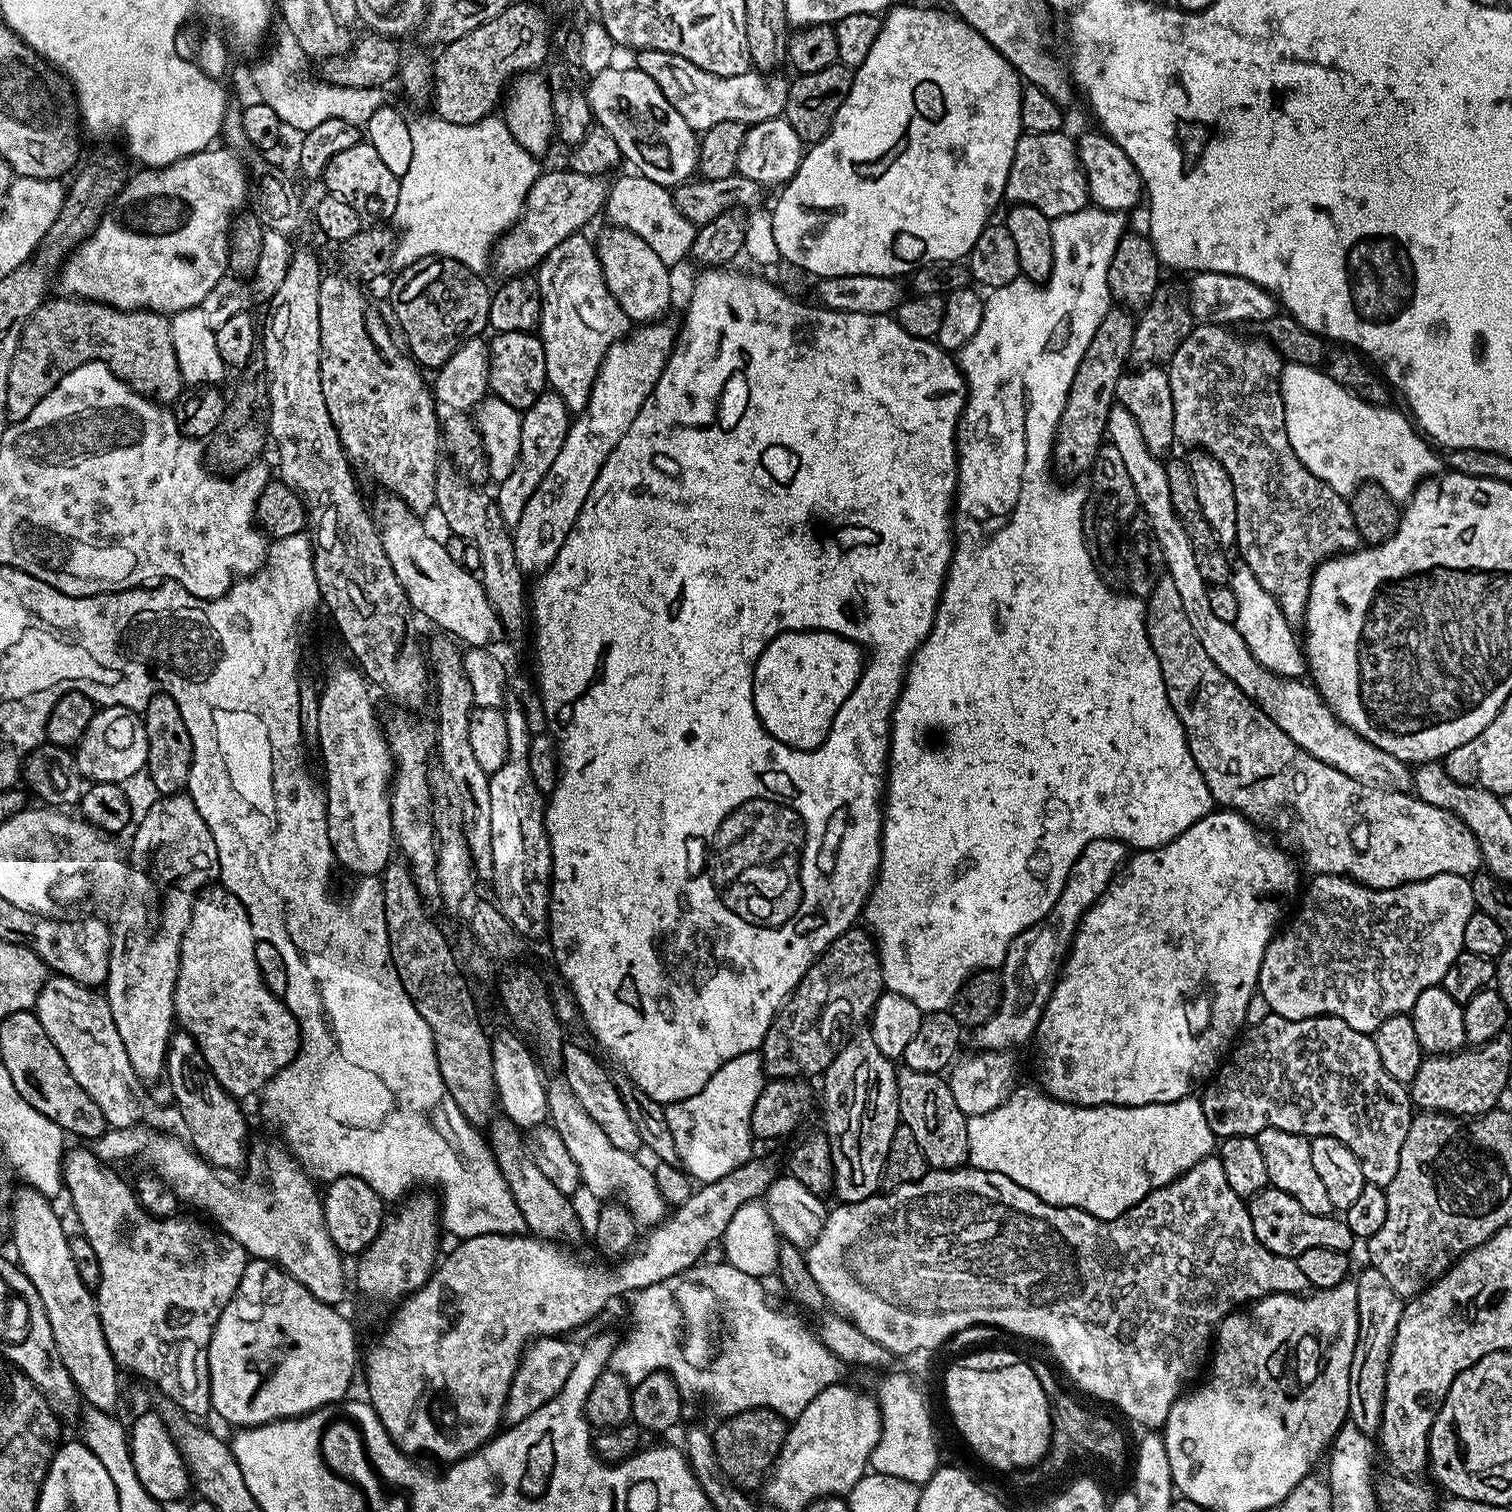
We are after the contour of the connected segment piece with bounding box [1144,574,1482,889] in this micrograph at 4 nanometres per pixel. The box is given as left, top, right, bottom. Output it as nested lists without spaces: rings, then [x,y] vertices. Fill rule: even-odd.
[[[1166,574],[1161,575],[1157,579],[1156,585],[1152,587],[1152,593],[1146,598],[1144,621],[1148,627],[1150,646],[1154,646],[1154,654],[1158,654],[1158,666],[1162,670],[1162,678],[1164,679],[1166,694],[1168,695],[1168,704],[1178,714],[1188,739],[1190,754],[1194,758],[1194,762],[1198,766],[1206,786],[1210,790],[1213,801],[1221,809],[1239,812],[1240,815],[1245,816],[1247,820],[1251,820],[1257,826],[1265,824],[1266,827],[1273,828],[1280,835],[1281,841],[1279,840],[1279,843],[1285,849],[1291,850],[1293,853],[1300,852],[1305,866],[1310,870],[1309,873],[1348,877],[1370,888],[1400,887],[1403,884],[1414,883],[1417,880],[1434,878],[1435,875],[1460,875],[1468,878],[1481,871],[1482,861],[1478,842],[1474,838],[1474,834],[1470,834],[1466,822],[1462,822],[1450,809],[1430,806],[1425,800],[1406,792],[1391,792],[1388,788],[1375,788],[1369,784],[1358,782],[1354,778],[1347,776],[1347,774],[1342,774],[1342,770],[1334,770],[1334,766],[1326,766],[1326,762],[1318,762],[1318,758],[1314,758],[1314,754],[1306,754],[1306,750],[1302,750],[1302,746],[1295,744],[1257,706],[1254,700],[1249,698],[1237,684],[1230,682],[1224,677],[1222,670],[1218,670],[1218,666],[1214,666],[1214,662],[1210,662],[1210,654],[1206,654],[1206,650],[1202,647],[1202,642],[1198,642],[1198,634],[1194,634],[1194,629],[1190,627],[1190,621],[1186,618],[1186,609],[1182,607],[1182,597],[1179,596],[1177,588],[1174,587],[1174,582]]]

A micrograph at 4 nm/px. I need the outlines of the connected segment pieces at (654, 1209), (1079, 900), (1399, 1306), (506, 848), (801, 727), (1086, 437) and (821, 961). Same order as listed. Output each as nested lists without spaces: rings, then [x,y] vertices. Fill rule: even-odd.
[[[562,1078],[548,1080],[548,1120],[562,1134],[562,1142],[570,1150],[574,1162],[578,1162],[580,1171],[580,1182],[583,1191],[590,1195],[597,1196],[600,1202],[607,1201],[612,1188],[620,1191],[619,1199],[630,1210],[630,1214],[636,1219],[637,1225],[655,1226],[664,1219],[666,1215],[666,1201],[663,1194],[656,1185],[656,1174],[651,1167],[647,1168],[637,1157],[626,1150],[618,1150],[610,1138],[606,1138],[606,1132],[586,1110],[582,1110],[582,1102],[570,1090],[570,1086]]]
[[[1092,840],[1078,854],[1070,874],[1066,878],[1066,886],[1062,886],[1062,894],[1058,902],[1050,910],[1050,914],[1045,920],[1039,920],[1034,926],[1030,926],[1022,934],[1010,942],[1006,950],[1006,958],[1000,965],[998,971],[1000,974],[1000,985],[1002,986],[1002,998],[998,1010],[990,1019],[979,1028],[975,1029],[976,1048],[990,1052],[1003,1052],[1005,1050],[1016,1050],[1019,1044],[1024,1044],[1033,1039],[1036,1035],[1036,1027],[1042,1018],[1042,1010],[1052,993],[1052,986],[1058,979],[1058,969],[1063,965],[1066,959],[1066,953],[1071,945],[1072,937],[1076,935],[1076,928],[1080,925],[1080,917],[1085,910],[1101,896],[1112,879],[1123,869],[1126,863],[1126,845],[1123,840]]]
[[[1364,1266],[1355,1277],[1358,1286],[1358,1338],[1354,1346],[1354,1358],[1350,1362],[1350,1406],[1348,1420],[1367,1434],[1380,1430],[1380,1419],[1386,1398],[1386,1374],[1390,1354],[1394,1346],[1394,1334],[1402,1318],[1405,1301],[1386,1282],[1377,1268]]]
[[[510,704],[503,709],[508,743],[506,762],[488,777],[492,851],[490,883],[496,887],[494,902],[510,926],[525,938],[543,937],[548,931],[548,901],[552,899],[552,855],[544,825],[546,796],[538,790],[534,774],[530,774],[528,755],[532,736],[527,711]]]
[[[779,632],[772,641],[762,650],[762,654],[758,658],[758,662],[754,666],[754,674],[752,675],[752,697],[754,698],[754,710],[758,714],[758,718],[762,722],[762,726],[774,737],[778,742],[782,742],[791,748],[799,748],[801,750],[811,750],[817,748],[824,742],[826,733],[832,729],[832,725],[836,723],[841,715],[842,709],[847,705],[848,695],[856,688],[857,682],[860,680],[862,671],[862,649],[859,644],[854,644],[847,640],[844,636],[839,636],[833,632]]]
[[[1109,307],[1106,318],[1102,318],[1098,330],[1094,330],[1094,338],[1090,338],[1090,346],[1086,346],[1086,354],[1082,354],[1082,362],[1078,362],[1078,374],[1074,374],[1062,418],[1056,427],[1056,441],[1052,443],[1052,464],[1068,476],[1087,473],[1100,453],[1101,444],[1105,443],[1107,419],[1116,400],[1116,387],[1132,358],[1136,321],[1137,317],[1129,309]]]
[[[853,926],[844,931],[838,939],[823,952],[806,970],[806,974],[797,982],[795,990],[785,1000],[776,1017],[772,1019],[770,1030],[759,1046],[760,1057],[764,1059],[764,1075],[773,1080],[789,1078],[819,1077],[834,1062],[840,1047],[848,1040],[857,1026],[869,1019],[872,1008],[878,1002],[880,993],[885,991],[882,978],[882,966],[878,945],[863,927]]]

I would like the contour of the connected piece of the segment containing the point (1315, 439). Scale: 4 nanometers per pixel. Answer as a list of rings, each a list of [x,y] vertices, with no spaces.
[[[1285,363],[1280,371],[1280,393],[1286,418],[1286,434],[1290,438],[1290,446],[1294,446],[1294,454],[1298,454],[1302,466],[1306,466],[1310,474],[1330,485],[1339,496],[1348,498],[1363,484],[1376,484],[1386,490],[1392,500],[1406,502],[1423,480],[1435,477],[1441,471],[1442,460],[1436,457],[1437,449],[1421,435],[1417,425],[1403,411],[1395,412],[1392,406],[1364,401],[1319,367]]]

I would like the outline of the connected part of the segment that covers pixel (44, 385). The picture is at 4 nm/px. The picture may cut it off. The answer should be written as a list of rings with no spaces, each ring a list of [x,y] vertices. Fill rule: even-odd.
[[[45,299],[40,308],[34,310],[22,330],[16,353],[10,362],[6,386],[6,411],[9,421],[26,418],[26,414],[30,414],[30,410],[34,410],[34,406],[38,406],[38,402],[42,402],[42,398],[46,398],[46,394],[50,394],[54,386],[58,386],[63,376],[92,360],[101,360],[119,380],[125,380],[140,395],[165,406],[175,405],[186,385],[178,370],[178,358],[174,354],[172,341],[172,325],[167,315],[147,310],[112,308],[108,304],[97,304],[95,300],[52,299]]]

